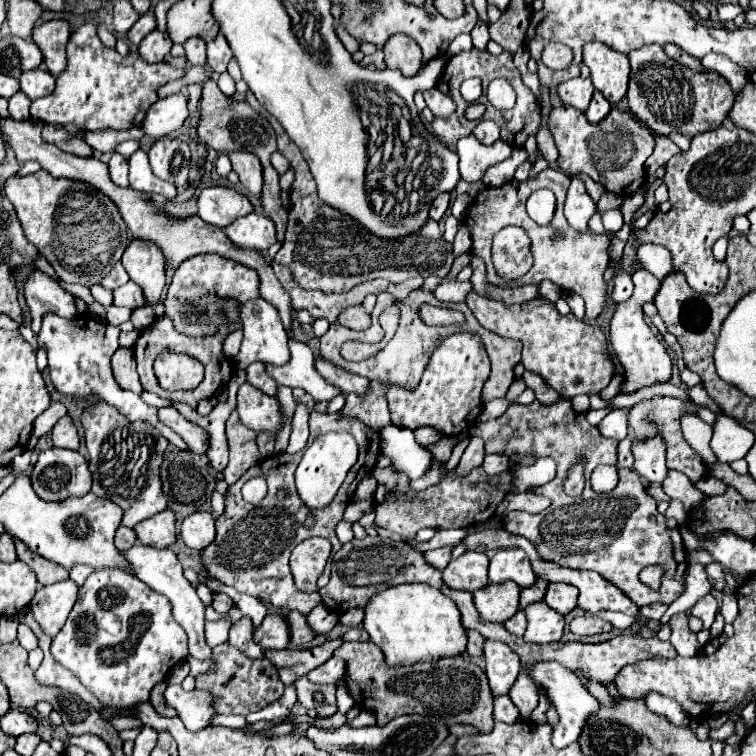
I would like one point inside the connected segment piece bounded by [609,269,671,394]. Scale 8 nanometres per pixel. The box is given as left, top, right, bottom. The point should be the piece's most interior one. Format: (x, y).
(645, 361)

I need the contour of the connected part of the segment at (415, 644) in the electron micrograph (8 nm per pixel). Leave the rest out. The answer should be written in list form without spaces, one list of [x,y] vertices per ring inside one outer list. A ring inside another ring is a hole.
[[[403,584],[377,592],[365,606],[363,628],[369,632],[371,642],[383,650],[391,666],[411,666],[415,662],[459,656],[467,646],[467,634],[455,602],[429,584]]]

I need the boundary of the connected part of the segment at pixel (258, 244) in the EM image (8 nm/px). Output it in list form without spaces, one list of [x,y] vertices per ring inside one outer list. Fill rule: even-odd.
[[[253,212],[243,218],[237,218],[231,226],[225,228],[225,234],[231,236],[231,240],[239,248],[263,252],[275,242],[275,224],[271,218]]]

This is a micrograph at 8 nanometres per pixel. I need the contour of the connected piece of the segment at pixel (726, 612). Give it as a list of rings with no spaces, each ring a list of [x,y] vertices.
[[[725,594],[723,596],[723,604],[721,604],[721,614],[725,616],[727,624],[733,624],[733,620],[737,618],[739,610],[737,610],[737,600],[735,594]]]

